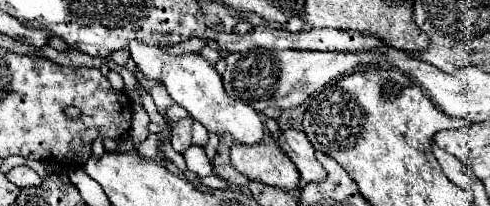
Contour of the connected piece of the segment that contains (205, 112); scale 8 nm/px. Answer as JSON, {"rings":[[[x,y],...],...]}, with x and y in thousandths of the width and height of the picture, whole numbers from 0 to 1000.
{"rings":[[[284,204],[263,214],[267,282],[276,291],[280,330],[308,388],[324,388],[337,408],[345,466],[373,515],[402,592],[410,592],[422,641],[443,650],[447,670],[455,650],[471,650],[480,699],[524,699],[537,680],[537,583],[533,563],[504,505],[471,485],[459,456],[451,369],[439,350],[439,320],[431,320],[410,262],[341,262],[341,233],[329,223],[296,223]]]}

